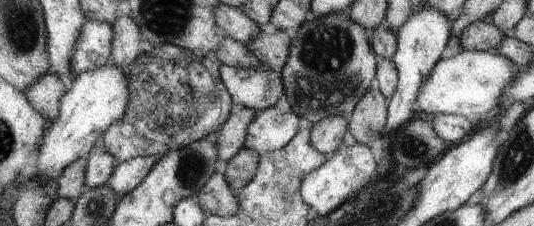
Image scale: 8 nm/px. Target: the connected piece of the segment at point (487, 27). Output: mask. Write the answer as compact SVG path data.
M489 20L475 21L463 29L460 49L495 53L505 37L505 33Z

